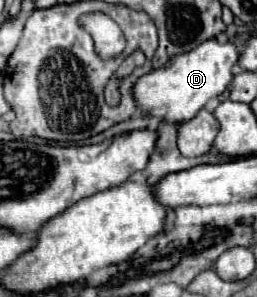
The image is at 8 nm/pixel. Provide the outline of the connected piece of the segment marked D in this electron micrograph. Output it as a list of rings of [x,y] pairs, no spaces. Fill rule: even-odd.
[[[215,38],[213,40],[205,40],[203,44],[199,44],[197,48],[193,48],[191,52],[185,52],[185,54],[179,54],[179,56],[173,56],[163,68],[159,70],[153,70],[149,72],[147,76],[141,76],[135,84],[135,102],[139,104],[139,110],[143,114],[151,114],[151,116],[159,116],[167,122],[173,122],[173,124],[181,124],[181,122],[187,122],[191,120],[211,98],[217,98],[219,94],[225,92],[225,88],[233,82],[233,72],[237,70],[237,62],[239,62],[239,52],[235,48],[235,44],[231,42],[217,42]]]

